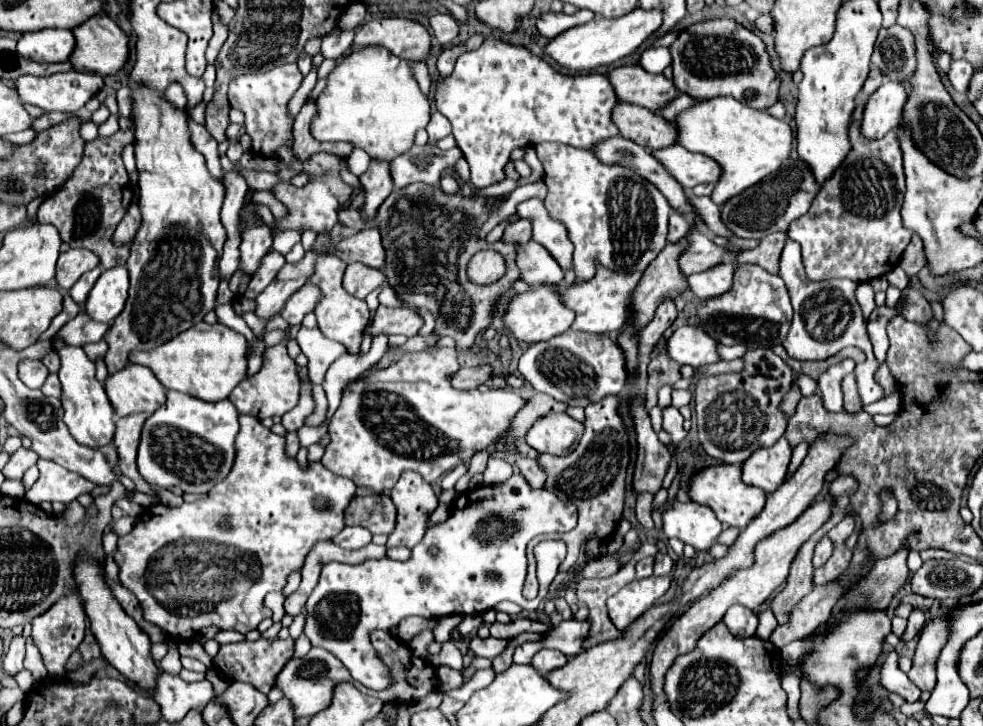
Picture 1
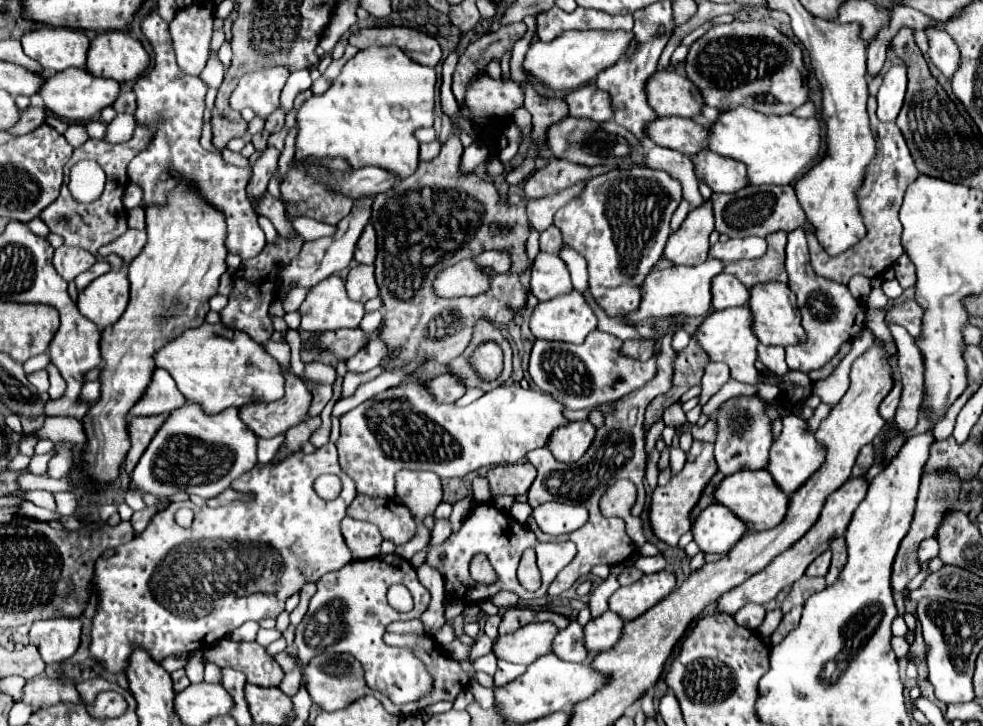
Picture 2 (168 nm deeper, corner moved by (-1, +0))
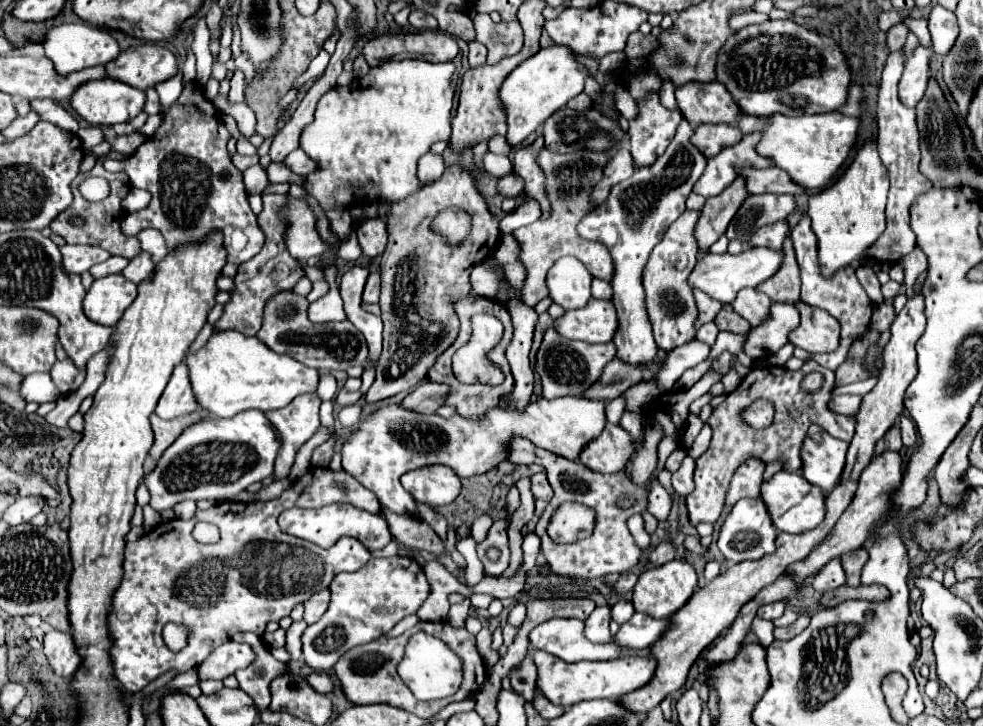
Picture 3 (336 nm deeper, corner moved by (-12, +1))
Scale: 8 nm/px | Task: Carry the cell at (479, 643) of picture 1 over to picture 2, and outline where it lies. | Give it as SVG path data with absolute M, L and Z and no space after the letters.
M530 623L510 635L498 637L492 645L492 653L498 659L528 665L538 655L550 653L550 643L558 629L552 623Z

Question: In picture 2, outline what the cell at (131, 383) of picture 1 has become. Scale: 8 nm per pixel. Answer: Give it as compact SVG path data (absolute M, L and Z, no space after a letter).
M156 367L152 373L152 381L138 399L138 403L130 409L130 415L166 415L178 407L182 407L186 399L180 395L176 381L170 377L166 369Z

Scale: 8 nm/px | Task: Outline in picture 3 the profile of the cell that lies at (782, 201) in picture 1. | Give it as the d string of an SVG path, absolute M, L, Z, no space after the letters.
M751 194L739 208L737 216L733 218L725 234L729 240L747 242L753 236L753 232L759 230L761 226L767 226L781 218L791 216L795 206L797 202L793 196L785 196L785 194L755 196Z

